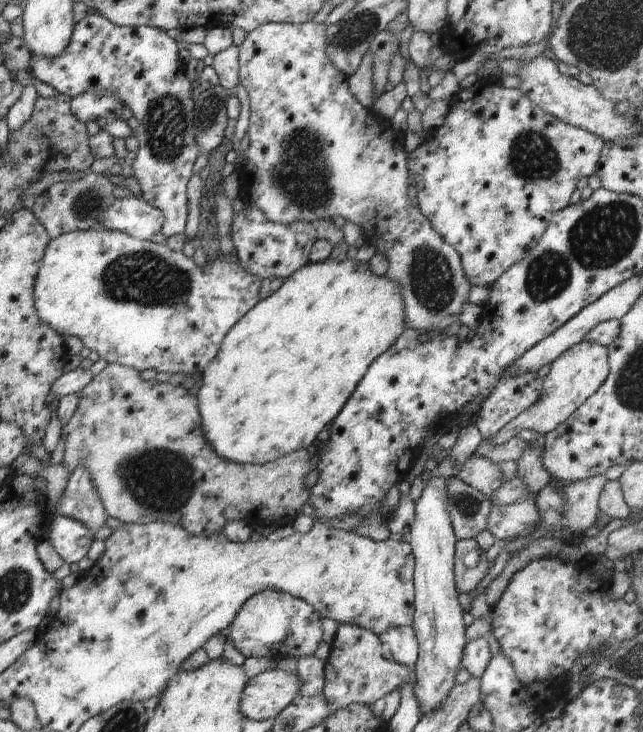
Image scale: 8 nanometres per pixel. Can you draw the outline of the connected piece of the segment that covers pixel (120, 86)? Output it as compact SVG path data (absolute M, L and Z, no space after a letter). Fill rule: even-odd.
M100 13L87 14L84 18L80 19L80 22L77 22L73 26L73 33L68 43L68 46L64 49L62 54L56 55L54 58L43 58L39 56L32 55L29 58L29 72L30 74L50 84L58 90L60 94L65 94L69 97L75 97L76 95L82 94L84 91L94 91L100 93L114 93L117 96L117 99L120 102L124 103L124 106L127 106L132 110L134 114L134 136L132 139L132 147L136 149L136 158L132 165L135 179L140 185L140 190L142 190L141 197L147 202L159 208L165 216L164 224L160 229L160 234L166 238L170 236L176 236L176 234L182 234L186 228L186 217L188 216L188 198L186 197L186 184L188 180L194 174L192 171L192 166L196 162L196 158L200 155L198 150L195 138L194 138L194 123L193 123L193 110L194 110L194 101L191 98L191 92L194 89L195 84L191 83L190 80L186 77L185 63L178 58L178 44L176 40L170 37L166 31L163 31L158 27L151 27L146 25L140 25L137 27L119 27L116 26L113 22L110 22L104 15Z

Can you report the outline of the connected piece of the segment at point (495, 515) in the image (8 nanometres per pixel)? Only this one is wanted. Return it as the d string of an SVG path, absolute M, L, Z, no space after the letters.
M529 496L521 503L513 505L493 504L487 520L488 530L497 538L506 540L517 538L528 527L539 527L541 518L534 500Z

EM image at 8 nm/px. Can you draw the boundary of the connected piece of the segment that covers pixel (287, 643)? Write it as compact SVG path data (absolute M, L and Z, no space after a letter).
M268 589L251 596L231 622L230 634L232 646L246 658L258 656L280 660L281 657L314 655L322 642L321 614L305 600L294 598L290 594Z

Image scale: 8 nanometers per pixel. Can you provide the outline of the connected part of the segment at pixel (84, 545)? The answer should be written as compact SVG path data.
M56 516L51 522L46 538L58 556L68 564L78 564L87 556L94 540L93 532L87 526L77 520L60 516Z

